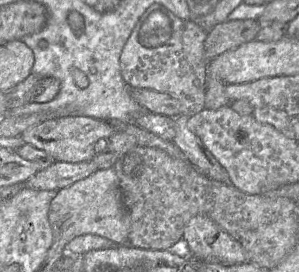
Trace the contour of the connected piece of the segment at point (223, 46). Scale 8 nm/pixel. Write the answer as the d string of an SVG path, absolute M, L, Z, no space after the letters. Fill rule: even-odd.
M227 20L208 33L204 51L208 60L237 47L256 40L261 29L258 20Z

